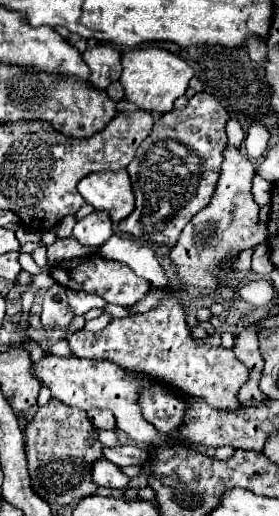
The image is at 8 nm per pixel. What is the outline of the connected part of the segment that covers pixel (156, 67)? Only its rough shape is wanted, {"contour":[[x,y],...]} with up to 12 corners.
{"contour":[[161,48],[123,52],[125,100],[169,112],[193,68]]}

